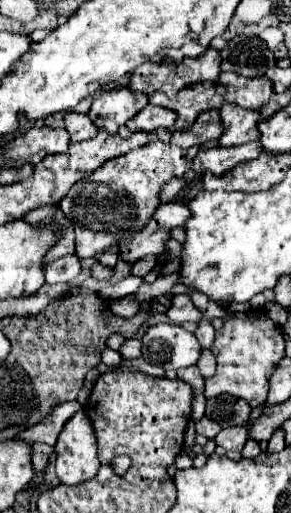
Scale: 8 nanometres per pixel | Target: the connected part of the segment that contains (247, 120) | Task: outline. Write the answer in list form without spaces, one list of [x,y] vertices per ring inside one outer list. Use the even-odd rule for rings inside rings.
[[[225,103],[221,107],[221,121],[223,121],[223,135],[219,139],[221,145],[241,145],[249,141],[259,141],[261,133],[257,123],[261,121],[261,113],[253,109],[243,109],[235,103]]]

